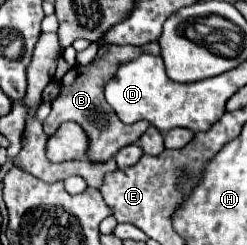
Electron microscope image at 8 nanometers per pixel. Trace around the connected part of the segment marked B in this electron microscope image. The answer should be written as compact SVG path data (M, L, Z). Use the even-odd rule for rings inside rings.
M115 45L115 47L99 47L99 53L97 57L87 65L87 67L73 67L65 73L65 77L61 79L61 91L57 95L57 99L51 101L51 113L49 117L45 119L43 123L43 131L45 133L55 133L57 127L65 121L75 121L79 123L85 133L89 135L91 139L91 159L95 161L103 161L103 159L109 159L113 157L121 147L129 145L129 143L135 143L143 133L145 129L149 127L149 123L133 123L133 125L125 125L117 115L115 111L111 111L109 103L105 101L103 97L103 89L107 85L107 81L111 77L115 77L117 69L123 65L123 63L129 63L131 59L137 59L139 55L143 53L141 47L133 47L133 45Z

